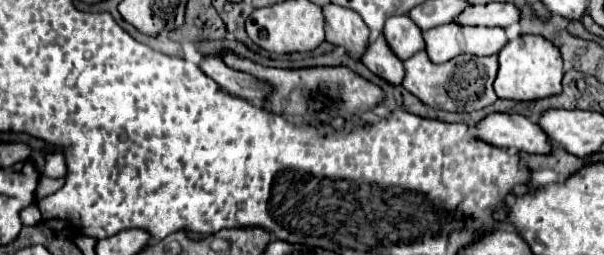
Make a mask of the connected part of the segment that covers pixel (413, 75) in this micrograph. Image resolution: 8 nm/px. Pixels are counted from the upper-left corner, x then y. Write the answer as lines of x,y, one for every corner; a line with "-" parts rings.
423,49
417,51
411,59
405,59
403,65
405,65
405,79
401,85
431,107
445,111
475,111
491,105
497,99
493,91
493,79
497,75
497,55
477,57
461,53
451,61
437,65
427,57
427,51

